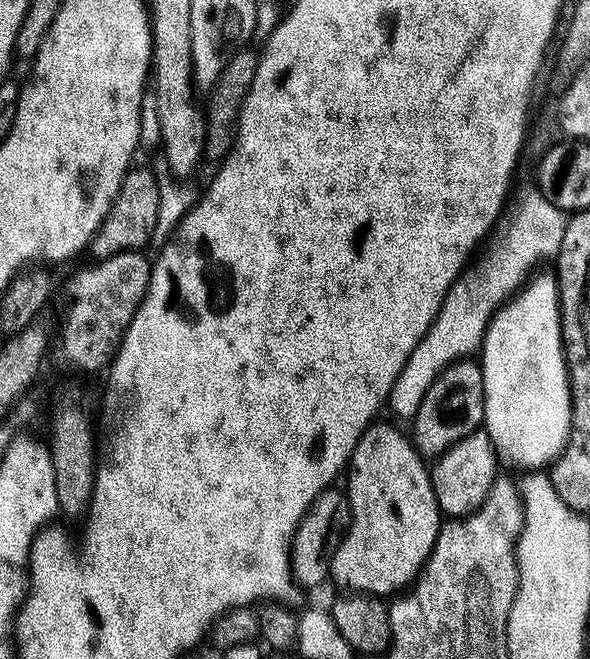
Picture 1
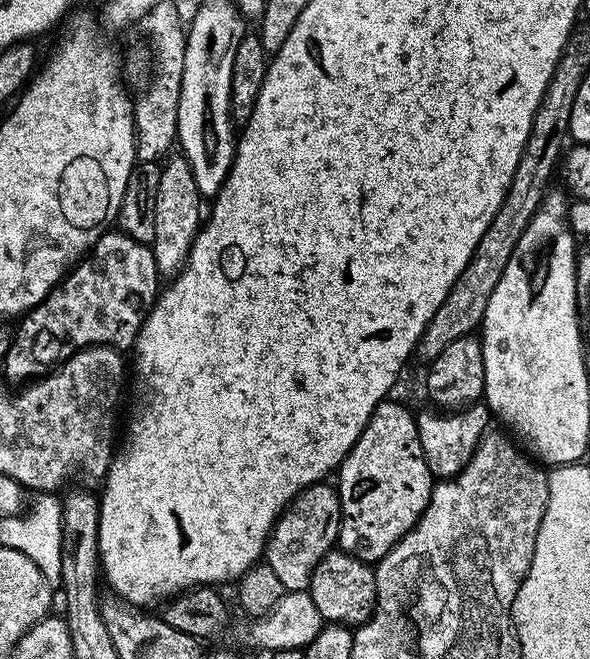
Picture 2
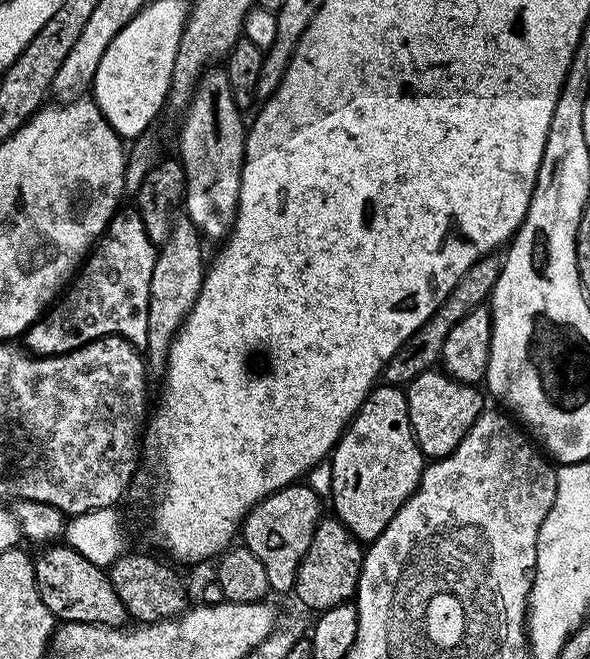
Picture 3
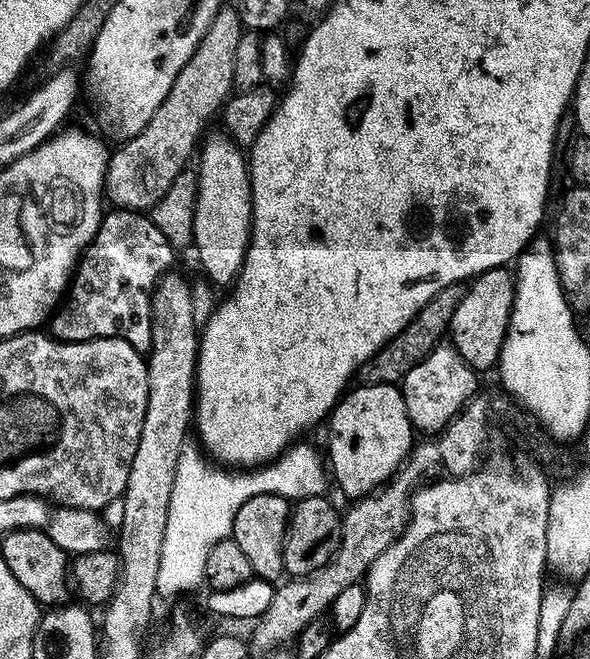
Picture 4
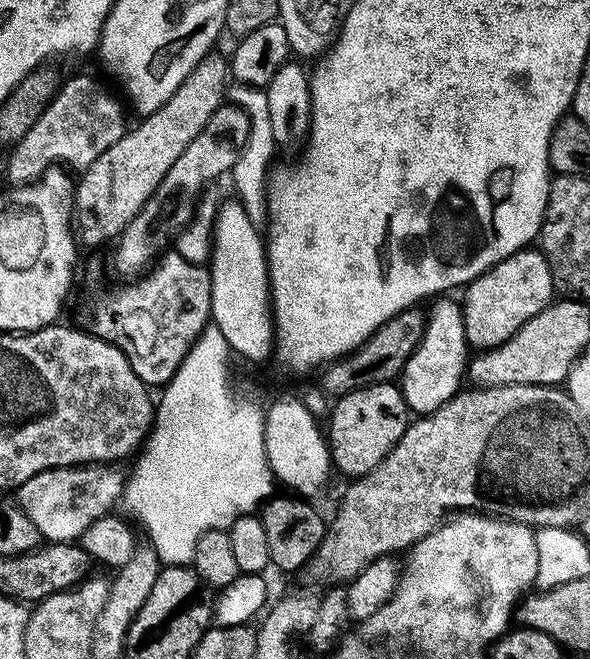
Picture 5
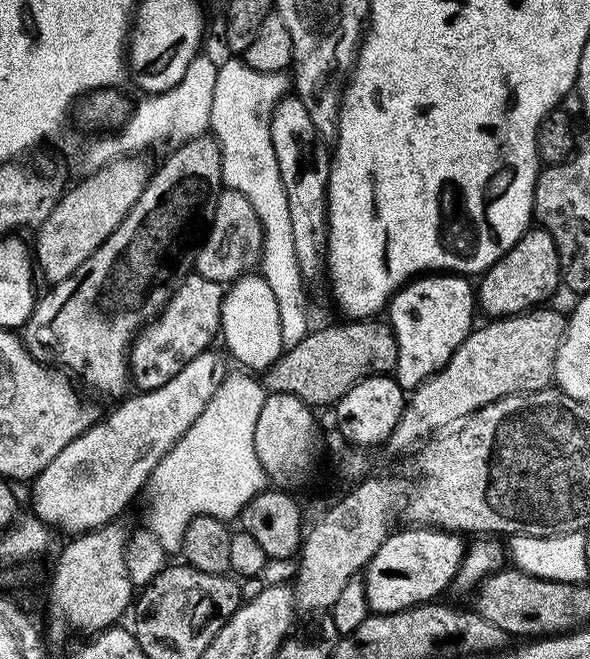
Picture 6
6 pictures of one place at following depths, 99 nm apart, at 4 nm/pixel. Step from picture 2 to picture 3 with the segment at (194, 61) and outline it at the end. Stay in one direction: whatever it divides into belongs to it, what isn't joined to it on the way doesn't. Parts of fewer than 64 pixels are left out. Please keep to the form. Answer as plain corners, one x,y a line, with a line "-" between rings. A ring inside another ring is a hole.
205,71
200,78
200,84
196,93
192,95
192,101
188,103
183,113
184,125
180,128
180,153
178,159
184,165
184,195
182,206
186,215
193,222
201,237
205,241
216,240
220,242
227,237
236,223
236,207
238,206
238,190
242,178
242,166
244,165
244,137
246,135
246,120
242,117
242,110
234,102
227,71

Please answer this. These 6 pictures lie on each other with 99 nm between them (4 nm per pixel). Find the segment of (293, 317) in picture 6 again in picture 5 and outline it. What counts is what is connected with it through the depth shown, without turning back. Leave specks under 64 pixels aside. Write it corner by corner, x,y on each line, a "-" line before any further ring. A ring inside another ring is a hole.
231,85
229,87
229,101
244,110
250,118
251,130
250,138
244,147
238,162
232,168
230,179
238,192
239,198
244,209
250,216
251,224
261,227
267,221
267,182
270,178
270,167
273,163
272,156
276,153
272,126
270,124
270,113
268,111
268,100
263,89
246,87
244,85

